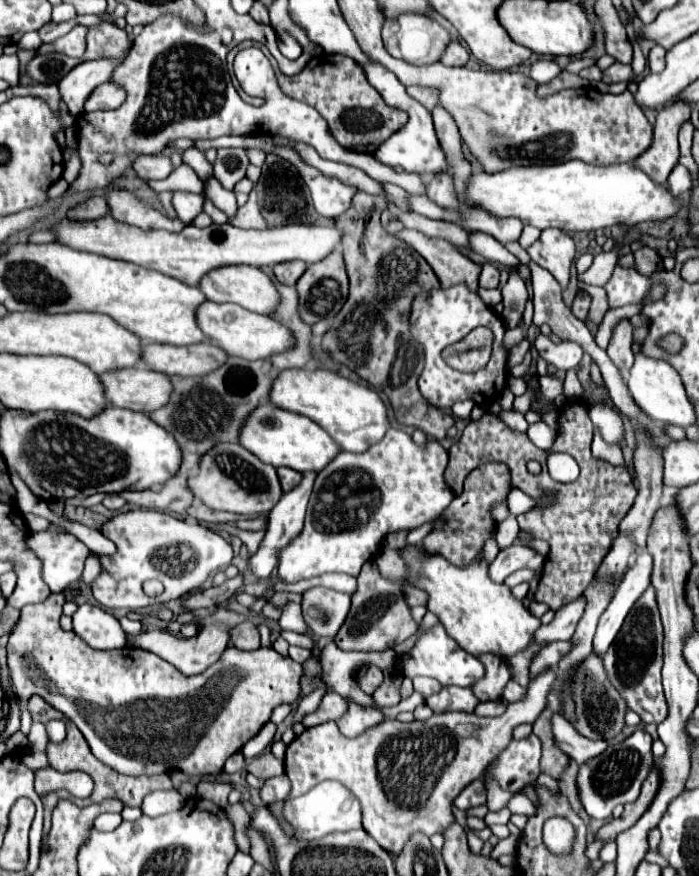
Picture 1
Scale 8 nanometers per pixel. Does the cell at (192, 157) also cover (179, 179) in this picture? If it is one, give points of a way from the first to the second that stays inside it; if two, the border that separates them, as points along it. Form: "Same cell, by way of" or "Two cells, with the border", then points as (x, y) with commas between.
Two cells, with the border (182, 164), (188, 165), (188, 168), (191, 168), (193, 171), (195, 171), (195, 173), (198, 175), (198, 178), (205, 184)

